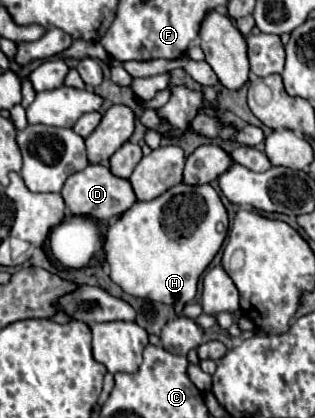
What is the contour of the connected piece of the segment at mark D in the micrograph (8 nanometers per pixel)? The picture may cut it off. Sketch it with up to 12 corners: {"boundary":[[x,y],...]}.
{"boundary":[[89,164],[63,184],[67,208],[107,222],[137,200],[131,182]]}

